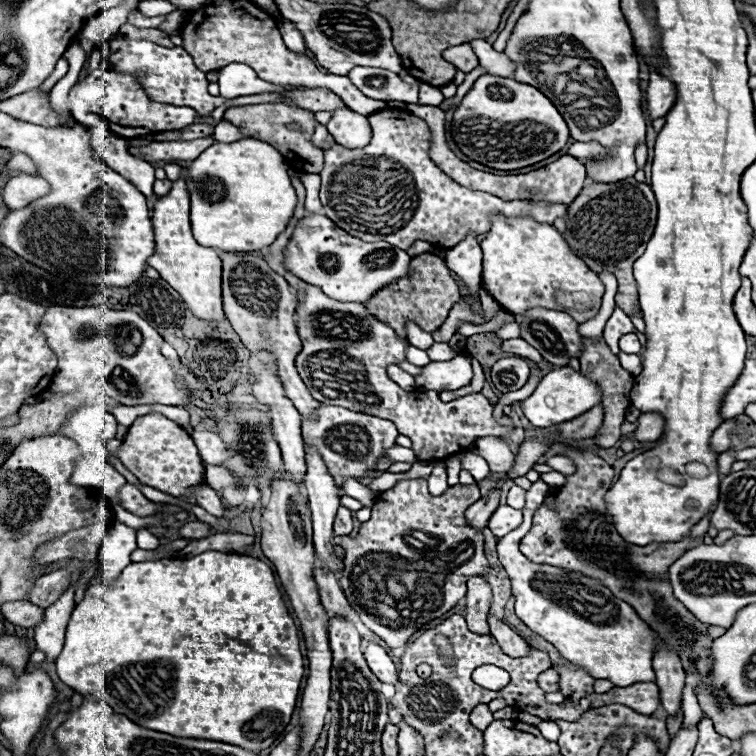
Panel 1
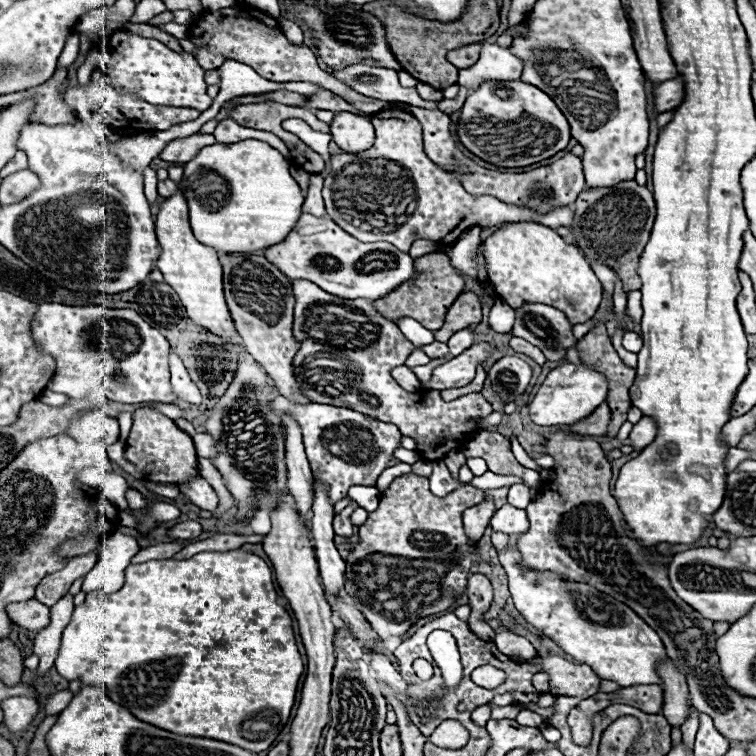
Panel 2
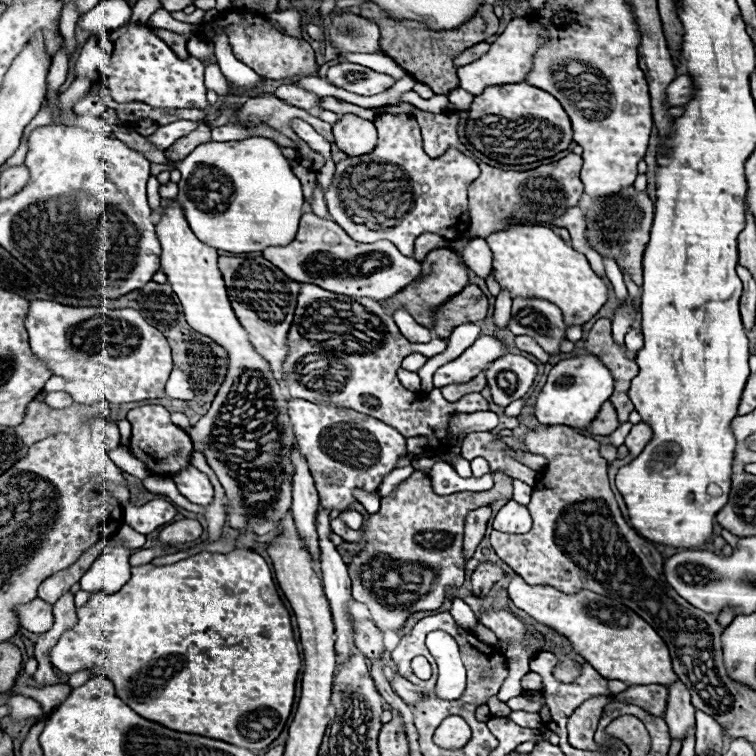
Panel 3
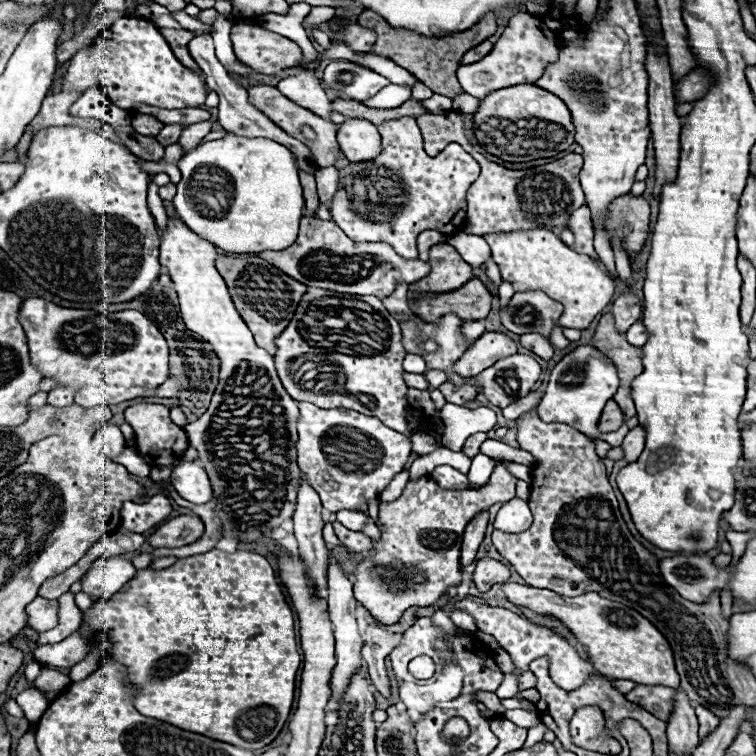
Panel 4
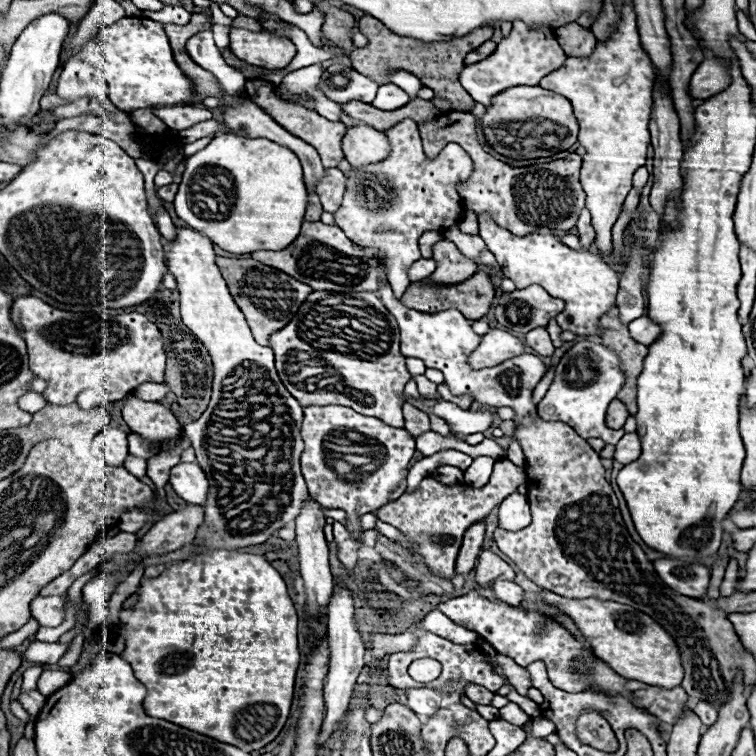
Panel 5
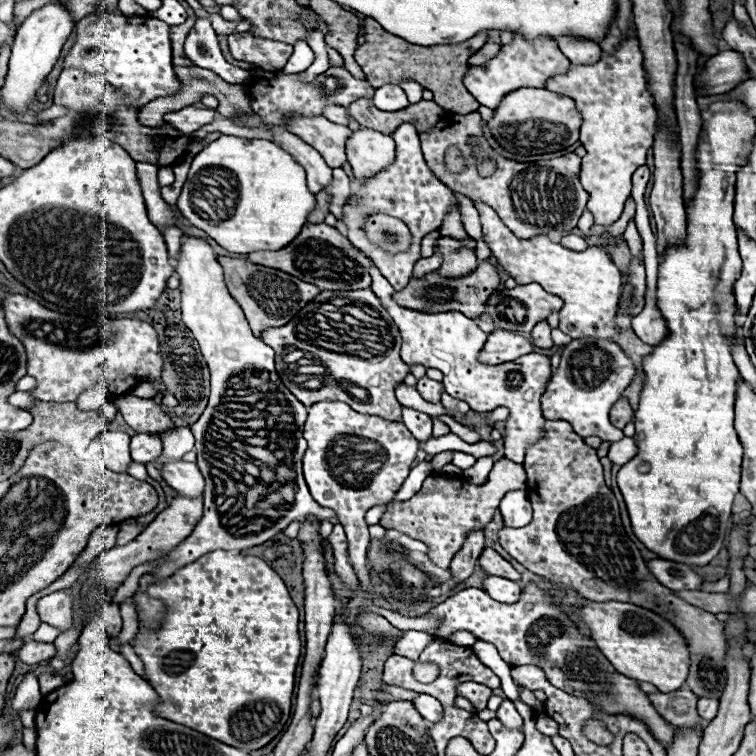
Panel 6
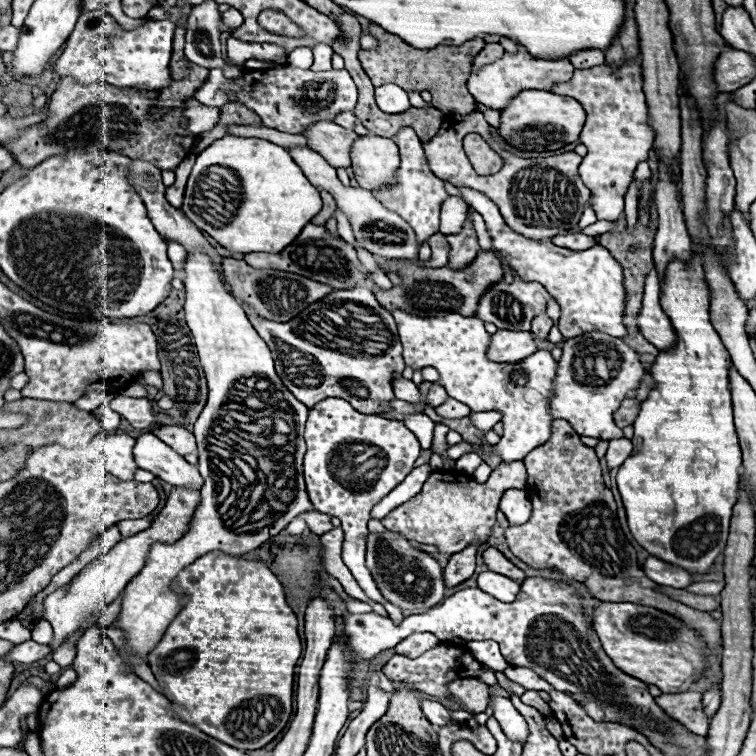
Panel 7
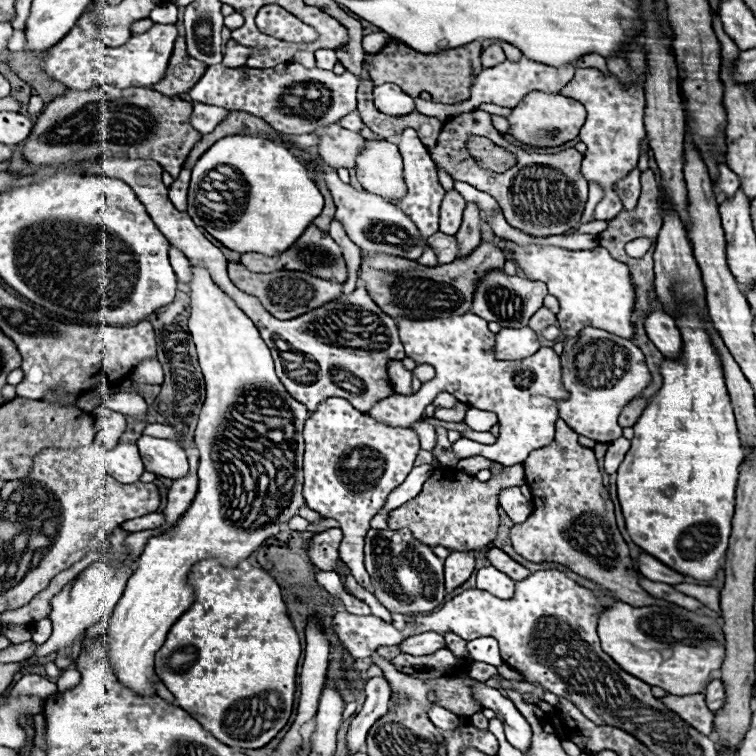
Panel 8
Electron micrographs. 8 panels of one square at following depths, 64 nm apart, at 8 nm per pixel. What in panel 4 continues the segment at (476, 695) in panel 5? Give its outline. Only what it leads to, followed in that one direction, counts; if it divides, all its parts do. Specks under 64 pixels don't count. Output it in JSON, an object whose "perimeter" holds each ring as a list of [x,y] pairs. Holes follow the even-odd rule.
{"perimeter":[[[480,692],[478,696],[480,696],[478,700],[480,700],[482,704],[486,704],[486,708],[488,708],[488,710],[492,710],[492,712],[496,712],[496,714],[504,714],[504,712],[506,712],[506,708],[500,704],[500,698],[498,698],[496,694]]]}

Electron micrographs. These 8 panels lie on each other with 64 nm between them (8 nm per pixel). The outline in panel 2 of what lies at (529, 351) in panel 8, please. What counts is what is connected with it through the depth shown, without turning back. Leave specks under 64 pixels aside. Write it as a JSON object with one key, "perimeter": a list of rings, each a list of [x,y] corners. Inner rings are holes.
{"perimeter":[[[486,342],[470,346],[460,356],[434,368],[428,388],[446,390],[446,388],[462,388],[470,384],[476,374],[476,366],[482,364],[490,354],[492,354],[492,346]]]}

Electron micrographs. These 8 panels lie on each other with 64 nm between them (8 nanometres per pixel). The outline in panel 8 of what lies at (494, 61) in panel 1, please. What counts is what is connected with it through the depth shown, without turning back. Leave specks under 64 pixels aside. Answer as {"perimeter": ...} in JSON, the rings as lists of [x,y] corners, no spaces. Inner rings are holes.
{"perimeter":[[[522,56],[518,62],[504,60],[502,64],[496,64],[492,68],[482,68],[480,74],[474,80],[474,84],[472,84],[472,96],[470,96],[468,102],[462,102],[460,106],[458,104],[456,106],[446,106],[446,104],[434,103],[431,100],[426,101],[416,98],[416,110],[421,114],[436,116],[438,120],[446,122],[448,116],[456,116],[458,112],[472,112],[480,104],[496,104],[496,106],[504,106],[504,108],[514,108],[532,90],[558,94],[560,88],[564,88],[564,84],[568,84],[572,80],[572,76],[574,76],[574,66],[556,68],[556,66],[548,66],[548,64],[538,64],[538,62],[528,60],[526,56]]]}

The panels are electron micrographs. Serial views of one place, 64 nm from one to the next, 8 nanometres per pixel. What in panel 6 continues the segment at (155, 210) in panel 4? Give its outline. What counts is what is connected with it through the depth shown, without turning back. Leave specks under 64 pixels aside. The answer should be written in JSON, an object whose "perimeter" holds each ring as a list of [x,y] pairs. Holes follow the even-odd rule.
{"perimeter":[[[164,228],[164,240],[166,240],[166,246],[168,246],[168,254],[172,258],[176,258],[178,250],[180,250],[180,238],[182,238],[182,232],[178,228]]]}

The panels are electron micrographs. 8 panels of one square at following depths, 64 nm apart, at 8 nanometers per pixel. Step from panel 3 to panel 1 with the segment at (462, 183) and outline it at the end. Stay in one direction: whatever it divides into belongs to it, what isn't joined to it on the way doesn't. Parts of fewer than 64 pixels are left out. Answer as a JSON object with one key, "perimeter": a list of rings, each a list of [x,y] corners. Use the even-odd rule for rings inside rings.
{"perimeter":[[[376,112],[368,116],[372,126],[372,140],[364,148],[344,148],[340,144],[324,146],[324,168],[320,170],[322,186],[320,200],[326,216],[348,234],[366,242],[390,242],[396,248],[408,250],[412,242],[426,240],[440,248],[452,248],[462,242],[470,232],[484,234],[490,228],[488,214],[500,210],[504,216],[536,216],[538,222],[552,224],[558,216],[566,216],[566,204],[542,204],[530,200],[500,200],[486,192],[476,192],[456,184],[448,174],[444,174],[430,158],[430,128],[424,120],[412,116],[410,112]]]}

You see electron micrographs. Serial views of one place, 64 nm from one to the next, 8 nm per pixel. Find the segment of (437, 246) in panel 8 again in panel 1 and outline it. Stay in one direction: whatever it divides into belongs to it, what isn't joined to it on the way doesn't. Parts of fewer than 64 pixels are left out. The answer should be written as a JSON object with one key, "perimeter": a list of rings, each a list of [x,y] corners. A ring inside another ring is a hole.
{"perimeter":[[[320,214],[306,216],[296,226],[286,252],[286,268],[292,274],[296,274],[308,284],[318,286],[328,298],[340,302],[366,302],[376,290],[384,288],[396,278],[406,276],[408,264],[410,256],[404,250],[396,246],[392,248],[392,244],[388,242],[364,242],[354,236],[348,236],[344,230],[332,224],[332,220]],[[376,258],[386,258],[388,262],[384,266],[370,268],[370,262],[374,262]]]}

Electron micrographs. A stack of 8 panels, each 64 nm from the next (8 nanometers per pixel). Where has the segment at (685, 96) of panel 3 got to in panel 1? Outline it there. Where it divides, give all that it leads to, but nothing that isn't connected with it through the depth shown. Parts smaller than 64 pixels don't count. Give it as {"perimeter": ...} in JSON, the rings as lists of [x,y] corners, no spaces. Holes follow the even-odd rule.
{"perimeter":[[[656,72],[650,74],[650,86],[646,90],[646,110],[650,120],[662,118],[676,102],[676,88],[670,80],[658,76]]]}

